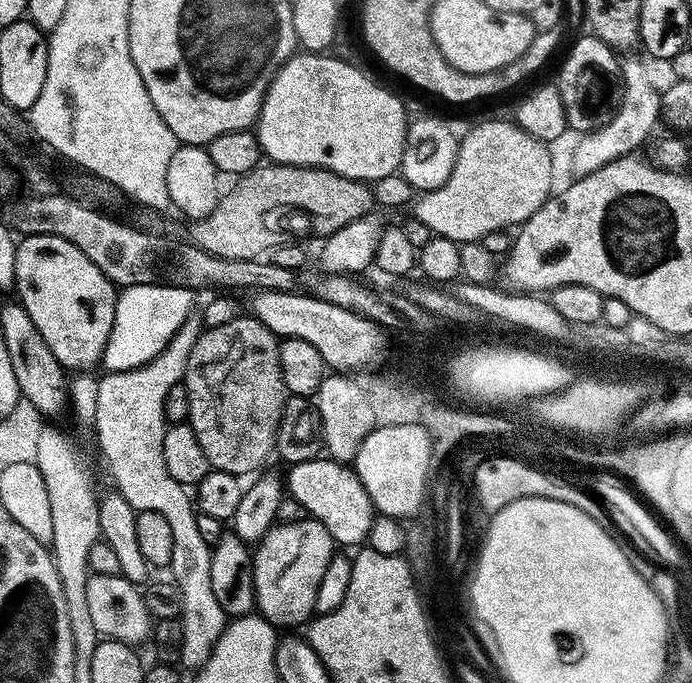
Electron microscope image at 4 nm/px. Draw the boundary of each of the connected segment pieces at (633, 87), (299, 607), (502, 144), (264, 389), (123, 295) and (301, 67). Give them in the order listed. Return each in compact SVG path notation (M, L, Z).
M624 60L622 64L623 96L613 117L600 128L587 131L579 137L572 152L572 168L577 177L590 174L618 158L635 153L644 143L649 143L648 135L661 119L661 93L652 85L648 72L640 60Z
M307 518L292 524L277 523L252 552L256 612L280 630L292 630L295 624L311 621L316 612L318 585L333 555L334 541L322 522Z
M486 120L461 137L450 178L434 191L425 192L413 203L413 217L430 226L433 235L456 243L483 241L486 234L510 230L529 220L552 195L554 164L549 145L527 134L509 120Z
M242 314L226 324L203 329L188 355L182 381L190 400L187 423L197 435L211 469L244 478L247 477L246 474L257 473L268 456L273 455L286 399L279 362L279 343L279 339L260 320Z
M166 283L123 287L115 304L115 318L101 363L111 372L125 372L149 364L167 348L193 311L193 291Z
M301 51L293 54L281 68L276 71L276 76L270 82L268 92L264 96L264 105L260 108L260 118L254 125L254 131L260 140L260 151L273 164L293 164L303 168L325 168L339 176L345 176L351 180L363 180L365 182L375 182L387 175L395 173L402 162L404 153L404 143L408 133L410 116L404 113L404 104L392 92L387 92L380 84L375 84L368 76L363 76L352 64L347 64L344 60L335 60L332 54L317 54L314 52Z

